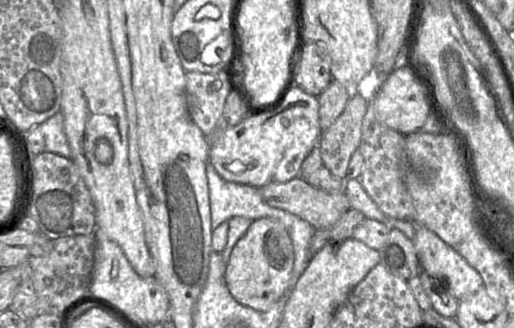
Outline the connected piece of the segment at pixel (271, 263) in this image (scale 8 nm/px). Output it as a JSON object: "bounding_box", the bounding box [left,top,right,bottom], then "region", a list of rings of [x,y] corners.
{"bounding_box":[225,217,293,311],"region":[[[264,217],[253,220],[246,233],[234,245],[227,261],[225,282],[237,302],[258,311],[267,311],[288,288],[293,265],[293,244],[285,226],[275,219]]]}

